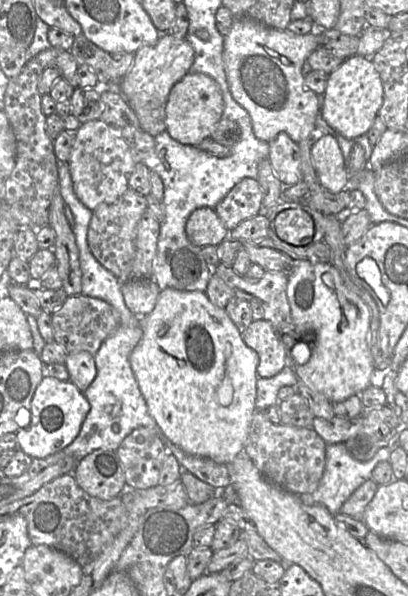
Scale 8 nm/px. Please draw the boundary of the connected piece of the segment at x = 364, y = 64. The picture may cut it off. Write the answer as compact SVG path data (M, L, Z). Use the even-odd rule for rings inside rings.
M353 55L328 76L322 117L343 137L355 139L365 135L371 128L382 106L383 93L380 75L370 57Z

